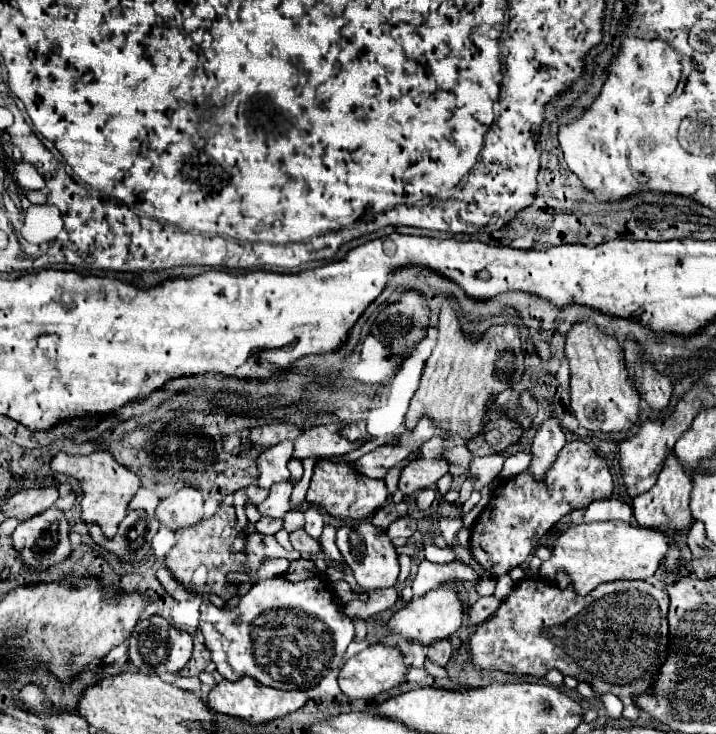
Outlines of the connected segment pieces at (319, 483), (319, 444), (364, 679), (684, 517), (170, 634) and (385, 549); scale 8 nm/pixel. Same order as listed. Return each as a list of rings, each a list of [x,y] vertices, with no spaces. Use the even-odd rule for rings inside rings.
[[[321,458],[313,468],[313,478],[307,490],[307,502],[321,506],[325,512],[337,518],[371,518],[387,502],[387,486],[383,480],[373,480],[357,472],[351,464],[339,462],[335,458]]]
[[[311,426],[295,440],[293,458],[305,460],[311,456],[343,456],[359,448],[363,442],[349,442],[327,426]]]
[[[371,644],[343,664],[343,668],[339,672],[339,686],[341,686],[343,694],[349,696],[349,698],[369,700],[383,690],[389,690],[389,688],[403,684],[407,680],[407,674],[409,674],[409,666],[403,662],[401,650],[397,650],[395,646]]]
[[[671,452],[665,460],[663,470],[659,472],[655,486],[633,498],[633,516],[637,524],[645,528],[659,528],[659,530],[687,530],[691,526],[691,510],[689,510],[691,488],[693,486],[691,486],[691,480],[687,478],[685,468],[679,464],[677,456]]]
[[[151,616],[147,620],[141,620],[137,628],[131,632],[129,638],[129,658],[137,668],[151,668],[157,674],[165,672],[179,672],[191,658],[193,652],[193,638],[189,632],[179,630],[163,616]]]
[[[369,520],[359,522],[355,526],[351,526],[351,522],[349,522],[341,528],[337,528],[335,544],[337,544],[343,560],[351,566],[353,576],[363,590],[377,590],[377,588],[395,586],[397,576],[399,576],[399,560],[397,560],[397,548],[393,546],[387,530],[371,524]]]

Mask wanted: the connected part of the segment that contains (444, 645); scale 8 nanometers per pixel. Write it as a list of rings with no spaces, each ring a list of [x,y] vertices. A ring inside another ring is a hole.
[[[445,638],[445,640],[435,640],[433,644],[427,646],[427,658],[437,662],[439,666],[445,666],[451,658],[451,642]]]

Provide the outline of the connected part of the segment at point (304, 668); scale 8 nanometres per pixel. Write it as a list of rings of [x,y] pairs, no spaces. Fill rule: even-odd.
[[[283,576],[261,580],[241,598],[233,612],[221,612],[203,596],[199,630],[211,648],[211,660],[223,678],[251,676],[265,686],[281,690],[313,688],[331,670],[339,668],[347,646],[355,638],[351,620],[341,612],[333,592],[321,576],[289,582]],[[241,616],[241,624],[233,624]],[[303,648],[311,648],[303,652]],[[335,648],[335,652],[319,650]]]

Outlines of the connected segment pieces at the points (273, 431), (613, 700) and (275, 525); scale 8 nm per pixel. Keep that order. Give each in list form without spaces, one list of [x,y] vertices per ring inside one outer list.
[[[271,422],[271,424],[249,428],[249,442],[257,450],[265,450],[265,448],[271,448],[271,446],[279,444],[283,438],[295,440],[299,434],[301,434],[301,428],[297,428],[295,424]]]
[[[603,696],[603,704],[605,704],[607,714],[611,718],[621,718],[623,716],[623,702],[617,696]]]
[[[263,516],[263,518],[255,524],[255,528],[257,528],[259,534],[277,534],[277,532],[281,530],[281,526],[283,526],[283,520],[279,520],[279,518],[269,518],[269,516]]]

